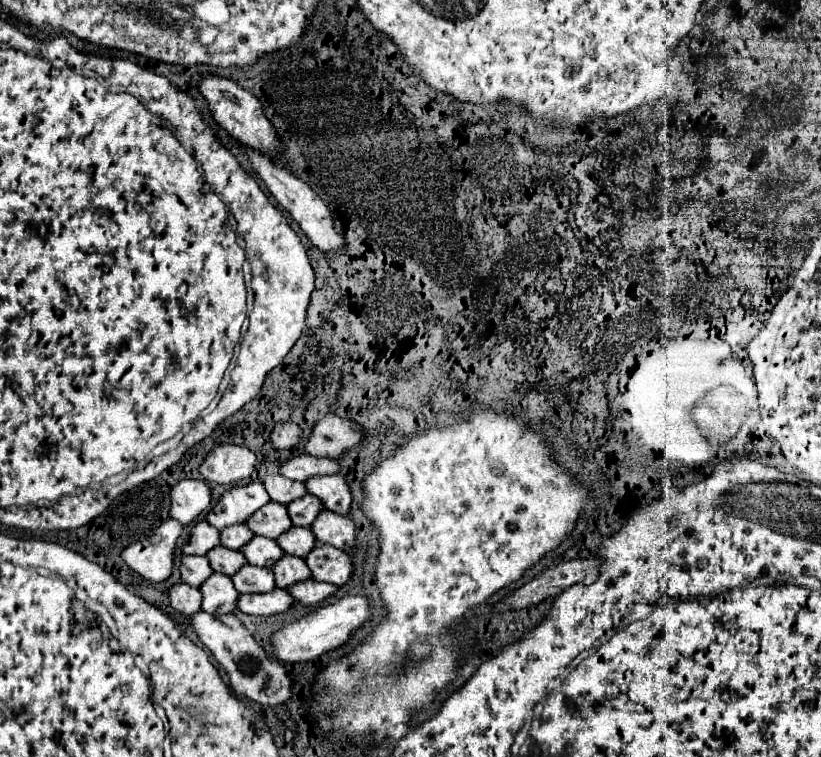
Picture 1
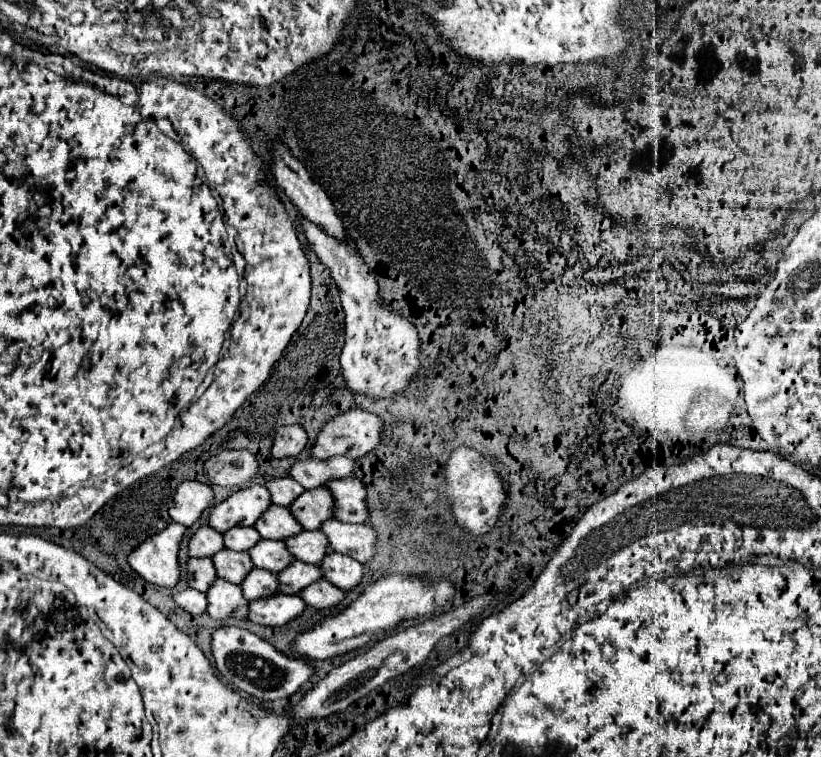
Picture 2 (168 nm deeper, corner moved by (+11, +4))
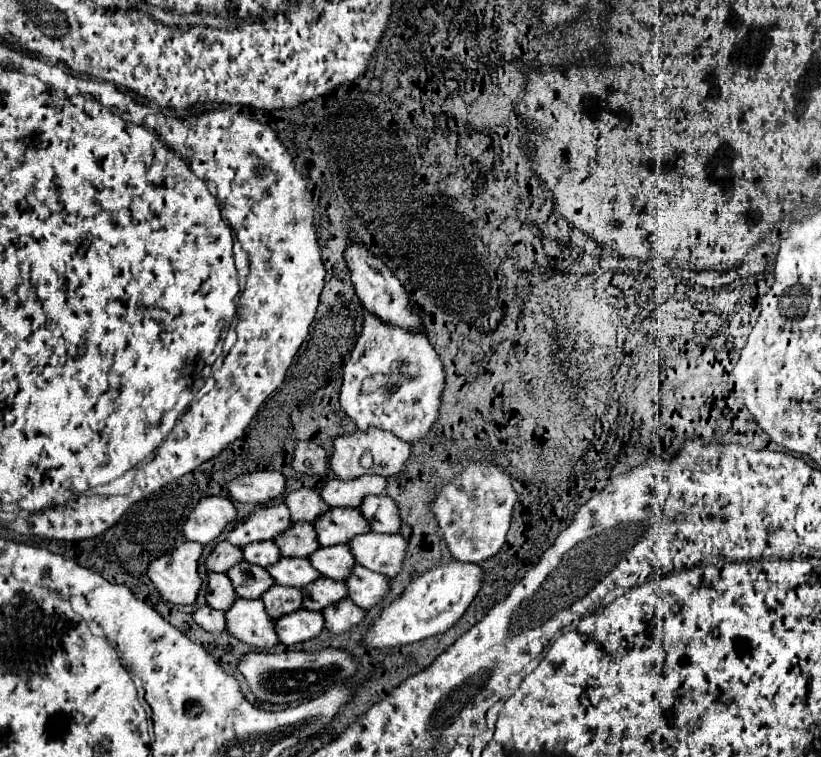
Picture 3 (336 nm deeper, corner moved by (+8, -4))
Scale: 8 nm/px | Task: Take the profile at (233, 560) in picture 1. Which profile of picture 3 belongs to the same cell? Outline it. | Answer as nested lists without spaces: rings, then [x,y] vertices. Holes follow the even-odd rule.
[[[248,561],[238,563],[226,575],[234,583],[238,597],[244,597],[244,599],[260,599],[264,591],[268,591],[276,583],[264,567],[256,567]]]

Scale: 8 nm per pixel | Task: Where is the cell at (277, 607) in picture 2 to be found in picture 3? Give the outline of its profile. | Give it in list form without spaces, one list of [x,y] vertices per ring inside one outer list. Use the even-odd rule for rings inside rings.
[[[308,609],[294,611],[292,615],[286,615],[284,619],[276,619],[276,633],[280,635],[280,641],[284,645],[296,645],[308,639],[314,639],[322,633],[326,627],[324,615]]]

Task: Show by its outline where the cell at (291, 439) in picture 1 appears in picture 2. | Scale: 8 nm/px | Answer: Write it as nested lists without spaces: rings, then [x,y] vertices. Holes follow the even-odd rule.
[[[283,425],[277,429],[271,455],[273,457],[297,457],[307,445],[307,433],[301,425]]]

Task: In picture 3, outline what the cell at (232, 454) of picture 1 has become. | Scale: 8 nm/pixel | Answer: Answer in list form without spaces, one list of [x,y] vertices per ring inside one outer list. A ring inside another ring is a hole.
[[[258,471],[250,475],[240,475],[228,483],[228,493],[232,499],[252,505],[264,505],[280,497],[286,489],[286,477],[278,471]]]

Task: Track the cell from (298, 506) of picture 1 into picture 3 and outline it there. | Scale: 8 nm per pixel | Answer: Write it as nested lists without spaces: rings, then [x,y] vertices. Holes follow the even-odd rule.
[[[342,507],[330,509],[328,515],[324,515],[324,519],[318,519],[314,523],[314,527],[322,547],[346,545],[356,535],[370,531],[370,523],[364,519],[364,515],[358,509],[352,511]]]

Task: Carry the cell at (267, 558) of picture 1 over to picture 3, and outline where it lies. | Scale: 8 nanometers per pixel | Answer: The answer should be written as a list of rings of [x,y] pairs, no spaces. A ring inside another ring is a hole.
[[[284,557],[280,559],[280,563],[276,563],[276,567],[268,567],[268,573],[276,579],[278,585],[298,589],[304,589],[306,585],[322,577],[322,573],[316,571],[308,559],[284,559]]]

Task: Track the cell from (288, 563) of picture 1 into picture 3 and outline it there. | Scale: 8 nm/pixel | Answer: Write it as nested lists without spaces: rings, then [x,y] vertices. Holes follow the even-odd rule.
[[[318,579],[316,583],[312,583],[312,587],[306,587],[306,599],[304,599],[304,607],[310,611],[322,611],[328,605],[334,605],[342,599],[348,597],[348,587],[344,581],[334,581],[334,579]]]

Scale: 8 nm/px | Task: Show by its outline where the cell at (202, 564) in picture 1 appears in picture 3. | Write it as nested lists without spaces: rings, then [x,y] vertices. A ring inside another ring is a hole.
[[[210,573],[208,575],[206,601],[210,607],[220,609],[220,611],[228,611],[232,607],[232,603],[236,601],[236,591],[226,573]]]

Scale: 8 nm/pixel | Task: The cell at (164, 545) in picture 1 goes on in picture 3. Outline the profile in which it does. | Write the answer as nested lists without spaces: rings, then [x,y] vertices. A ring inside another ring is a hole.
[[[186,541],[176,551],[162,555],[148,567],[148,577],[160,595],[176,605],[192,605],[202,587],[198,561],[204,545]]]

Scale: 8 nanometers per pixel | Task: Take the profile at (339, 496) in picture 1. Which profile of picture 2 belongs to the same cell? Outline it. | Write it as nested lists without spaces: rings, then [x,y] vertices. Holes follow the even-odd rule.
[[[355,477],[327,481],[325,487],[333,495],[333,519],[345,523],[363,523],[367,519],[365,489]]]

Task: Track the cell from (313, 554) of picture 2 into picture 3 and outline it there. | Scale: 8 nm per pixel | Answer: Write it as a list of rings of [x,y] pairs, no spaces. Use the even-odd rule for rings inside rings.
[[[336,545],[336,547],[320,547],[316,555],[312,555],[310,563],[324,575],[334,581],[344,581],[352,575],[352,569],[356,565],[356,559],[348,545]]]

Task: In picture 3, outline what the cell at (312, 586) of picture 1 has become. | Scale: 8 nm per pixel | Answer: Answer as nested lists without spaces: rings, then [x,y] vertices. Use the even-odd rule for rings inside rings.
[[[344,599],[344,603],[336,603],[336,607],[326,607],[322,613],[328,623],[326,629],[334,635],[342,635],[350,631],[352,627],[360,625],[366,617],[366,611],[354,605],[354,601],[350,599]]]

